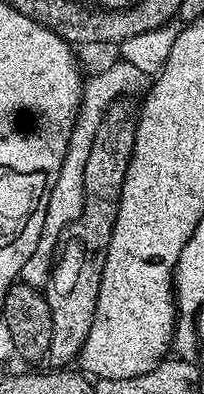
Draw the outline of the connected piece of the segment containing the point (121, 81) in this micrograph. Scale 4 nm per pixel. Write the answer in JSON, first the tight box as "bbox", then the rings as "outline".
{"bbox":[20,59,144,290],"outline":[[[118,59],[115,65],[102,69],[94,78],[87,80],[82,86],[82,106],[78,109],[78,118],[70,132],[70,139],[64,163],[60,167],[60,175],[48,195],[48,207],[44,215],[44,227],[40,231],[40,239],[36,243],[36,251],[28,255],[22,268],[20,281],[31,285],[32,288],[45,290],[47,281],[50,280],[52,262],[56,257],[56,250],[62,240],[62,233],[80,215],[84,207],[84,163],[88,163],[88,151],[92,151],[94,130],[96,123],[104,120],[106,112],[118,102],[123,100],[125,93],[134,93],[138,84],[144,81],[144,75],[130,62]]]}

